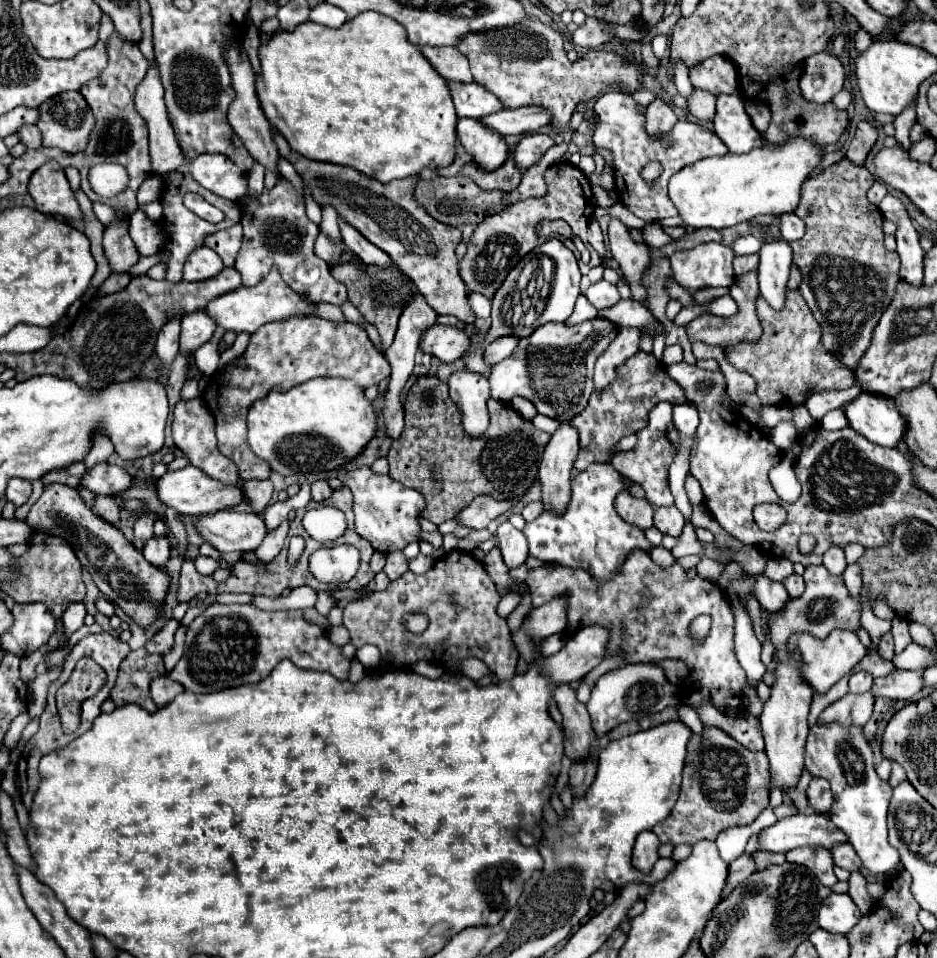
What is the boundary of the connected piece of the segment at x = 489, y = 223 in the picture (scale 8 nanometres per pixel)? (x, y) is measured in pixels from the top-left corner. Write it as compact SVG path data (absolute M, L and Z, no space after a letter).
M554 163L546 169L544 181L548 187L546 195L518 201L512 205L512 209L486 217L484 221L476 225L474 233L470 235L466 243L466 255L460 259L460 277L466 283L468 291L476 291L476 293L482 293L486 299L492 299L496 289L504 283L508 271L512 271L512 267L526 253L530 253L534 247L544 243L544 239L540 239L534 231L536 223L542 219L570 221L572 233L580 239L586 237L586 225L588 225L586 211L590 211L590 207L594 205L592 187L586 175L570 163Z

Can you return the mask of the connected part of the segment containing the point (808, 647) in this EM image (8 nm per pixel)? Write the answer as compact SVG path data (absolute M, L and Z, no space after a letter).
M834 629L824 641L818 643L818 639L814 639L808 633L796 635L790 639L790 649L800 649L802 653L802 675L804 679L814 687L816 693L826 693L836 681L840 681L844 675L848 675L866 655L866 647L862 645L862 641L858 639L858 635L854 631L848 629Z

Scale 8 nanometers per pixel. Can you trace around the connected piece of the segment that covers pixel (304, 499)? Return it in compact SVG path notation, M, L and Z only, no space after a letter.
M302 483L300 491L298 491L294 497L288 499L288 505L290 505L290 509L300 509L300 507L308 505L310 499L312 499L312 497L310 497L310 483Z

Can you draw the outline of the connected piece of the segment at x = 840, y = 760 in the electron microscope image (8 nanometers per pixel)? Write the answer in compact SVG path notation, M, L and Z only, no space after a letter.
M814 725L806 741L806 769L812 777L824 777L832 785L834 805L830 809L832 823L844 831L848 841L854 845L862 867L870 877L886 875L900 861L898 851L888 843L886 813L892 797L892 787L882 781L874 769L872 749L862 733L862 729L850 727L818 727Z

